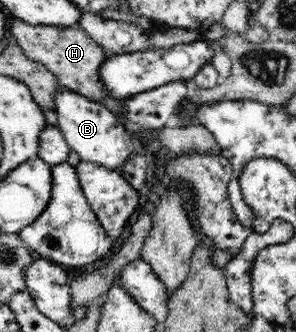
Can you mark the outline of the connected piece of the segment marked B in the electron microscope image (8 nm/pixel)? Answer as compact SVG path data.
M64 87L56 94L56 110L58 126L56 128L65 137L66 143L78 152L81 160L93 162L110 170L120 171L124 168L126 160L132 160L134 148L139 140L131 134L121 120L103 104L85 98Z

